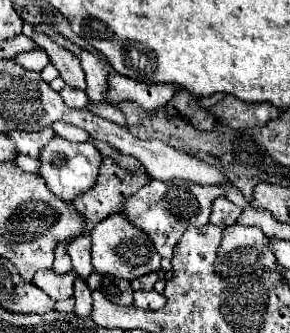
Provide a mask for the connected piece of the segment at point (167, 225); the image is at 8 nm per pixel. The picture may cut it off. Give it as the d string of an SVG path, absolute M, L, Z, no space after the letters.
M151 180L147 186L143 186L139 192L135 192L133 196L129 196L123 202L123 208L119 210L129 224L133 224L135 228L143 230L155 244L157 252L163 258L171 258L173 256L173 248L179 242L181 234L189 228L203 228L209 224L209 216L211 216L211 206L213 200L223 195L227 199L234 201L239 208L246 208L249 203L243 198L240 190L234 186L225 186L220 189L216 186L193 186L193 182L181 182L181 180L169 180L169 182L161 182L161 180Z

